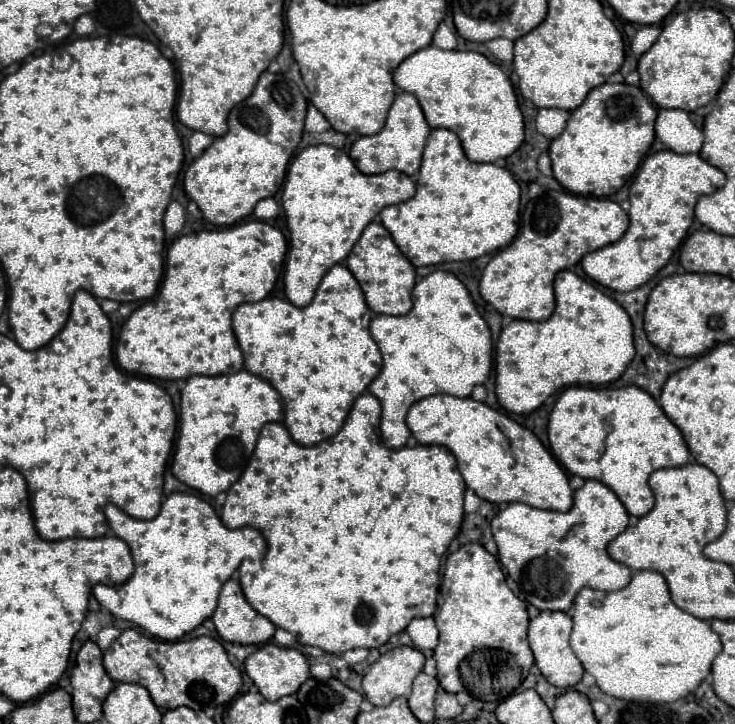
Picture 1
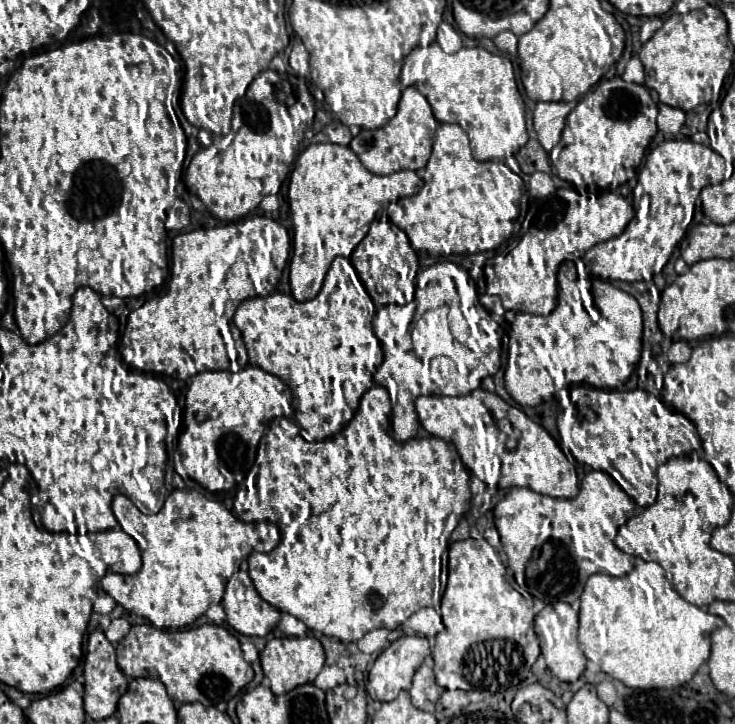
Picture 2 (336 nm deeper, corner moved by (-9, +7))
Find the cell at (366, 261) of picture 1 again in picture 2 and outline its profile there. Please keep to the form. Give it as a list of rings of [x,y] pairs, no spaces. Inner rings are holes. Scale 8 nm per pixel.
[[[379,215],[367,233],[367,237],[355,247],[349,261],[353,261],[355,271],[359,273],[367,293],[373,299],[375,313],[378,309],[397,303],[404,305],[413,300],[415,295],[415,278],[419,271],[417,253],[411,247],[407,235],[385,217]]]

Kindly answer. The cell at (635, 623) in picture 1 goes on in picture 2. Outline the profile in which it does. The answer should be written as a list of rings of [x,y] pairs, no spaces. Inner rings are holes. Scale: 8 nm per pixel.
[[[637,561],[635,569],[631,573],[627,573],[625,577],[611,577],[611,575],[603,575],[603,573],[595,573],[587,579],[585,583],[585,591],[581,595],[581,611],[579,611],[579,647],[585,653],[587,659],[601,663],[603,671],[607,675],[611,675],[613,679],[619,679],[623,685],[631,687],[631,689],[675,689],[681,687],[683,683],[689,683],[693,679],[693,675],[697,673],[697,669],[709,659],[711,653],[711,633],[713,629],[719,627],[719,617],[703,611],[701,607],[695,607],[691,603],[687,603],[671,585],[671,581],[665,575],[665,569],[659,563],[645,563],[645,561]]]

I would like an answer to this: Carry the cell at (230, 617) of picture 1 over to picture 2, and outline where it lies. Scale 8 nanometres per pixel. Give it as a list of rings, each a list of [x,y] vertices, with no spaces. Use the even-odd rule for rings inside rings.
[[[241,569],[231,575],[221,605],[227,613],[227,623],[249,637],[265,637],[281,621],[281,611],[259,597],[249,573]]]

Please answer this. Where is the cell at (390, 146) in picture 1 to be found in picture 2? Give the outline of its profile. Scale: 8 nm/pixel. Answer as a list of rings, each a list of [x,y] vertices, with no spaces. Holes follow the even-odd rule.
[[[407,87],[407,89],[403,89],[397,115],[385,127],[379,127],[373,131],[361,129],[361,133],[357,137],[353,137],[349,147],[357,153],[361,163],[371,173],[389,175],[389,173],[395,173],[401,169],[417,171],[417,169],[423,169],[431,157],[431,145],[433,145],[437,125],[439,123],[431,113],[429,101],[415,87]]]

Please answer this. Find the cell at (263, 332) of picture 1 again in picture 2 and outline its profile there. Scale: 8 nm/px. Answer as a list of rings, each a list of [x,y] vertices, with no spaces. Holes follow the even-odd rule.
[[[349,259],[333,261],[319,295],[311,301],[299,303],[291,295],[271,293],[267,297],[253,297],[237,307],[233,317],[235,325],[243,335],[243,343],[249,353],[251,365],[259,365],[267,373],[281,377],[289,383],[292,391],[292,407],[300,427],[300,435],[308,442],[321,441],[341,431],[343,424],[354,416],[361,394],[373,383],[373,375],[383,361],[383,349],[373,333],[371,321],[375,305],[361,283],[357,271]]]

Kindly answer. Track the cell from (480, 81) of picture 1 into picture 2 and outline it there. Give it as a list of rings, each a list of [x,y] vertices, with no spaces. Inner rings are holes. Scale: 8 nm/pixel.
[[[437,43],[415,47],[403,61],[403,87],[417,87],[429,101],[439,123],[457,123],[471,139],[477,161],[503,161],[527,143],[525,103],[519,95],[513,65],[503,55],[493,55],[483,47],[447,55]]]

